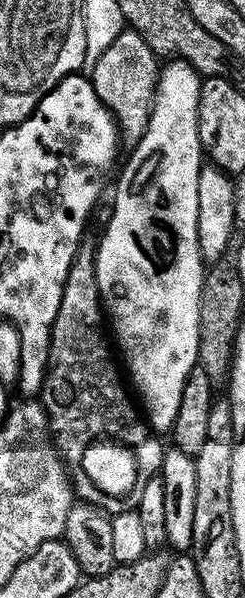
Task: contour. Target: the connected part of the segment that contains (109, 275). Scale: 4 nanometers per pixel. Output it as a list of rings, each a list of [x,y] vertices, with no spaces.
[[[175,59],[166,62],[164,66],[160,68],[157,77],[157,92],[153,98],[153,112],[147,121],[147,133],[143,133],[143,137],[140,141],[138,141],[137,144],[134,145],[134,147],[132,147],[132,149],[128,152],[129,160],[126,161],[125,168],[122,169],[121,176],[117,179],[117,192],[113,195],[113,216],[110,217],[109,224],[106,225],[105,232],[101,235],[101,244],[98,242],[95,247],[95,277],[97,278],[97,291],[100,293],[104,306],[107,308],[108,322],[109,319],[113,322],[113,331],[117,334],[118,345],[121,346],[122,356],[120,355],[120,358],[123,360],[123,363],[123,358],[125,358],[125,363],[129,366],[129,375],[127,371],[128,382],[131,384],[131,387],[131,382],[133,382],[134,388],[132,387],[132,390],[139,396],[139,403],[143,408],[144,418],[147,420],[150,428],[157,433],[162,433],[161,431],[165,431],[165,433],[172,432],[173,426],[175,425],[175,413],[179,413],[179,397],[183,397],[183,381],[187,381],[187,373],[191,373],[191,369],[198,366],[197,350],[199,349],[199,297],[201,296],[201,285],[206,272],[206,268],[203,266],[203,260],[201,258],[201,250],[199,249],[199,233],[197,232],[197,226],[199,225],[199,173],[201,172],[201,168],[203,166],[203,148],[201,142],[199,141],[199,129],[197,128],[197,110],[199,109],[199,89],[201,88],[201,81],[202,76],[198,75],[196,69],[193,68],[191,64],[185,63],[182,59]]]

